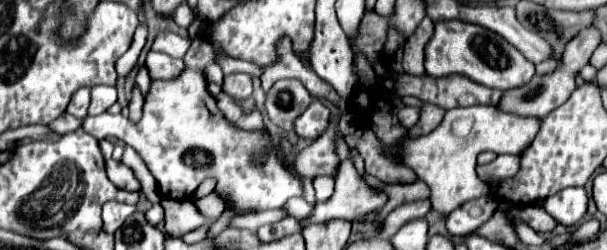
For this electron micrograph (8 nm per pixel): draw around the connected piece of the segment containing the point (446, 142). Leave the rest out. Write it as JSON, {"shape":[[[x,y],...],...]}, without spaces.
{"shape":[[[497,105],[455,107],[455,109],[449,109],[445,113],[441,125],[435,131],[431,131],[429,135],[405,141],[403,147],[399,149],[399,155],[401,155],[403,163],[409,165],[417,173],[417,179],[421,179],[421,181],[425,181],[429,185],[433,209],[439,211],[441,215],[449,215],[461,203],[465,203],[465,201],[469,201],[473,197],[481,197],[481,195],[489,193],[489,185],[487,183],[475,183],[475,159],[477,159],[479,153],[493,151],[493,153],[513,153],[513,155],[519,155],[519,153],[523,153],[531,145],[531,141],[539,133],[539,127],[541,127],[541,121],[537,117],[513,115],[513,113],[501,111]]]}

